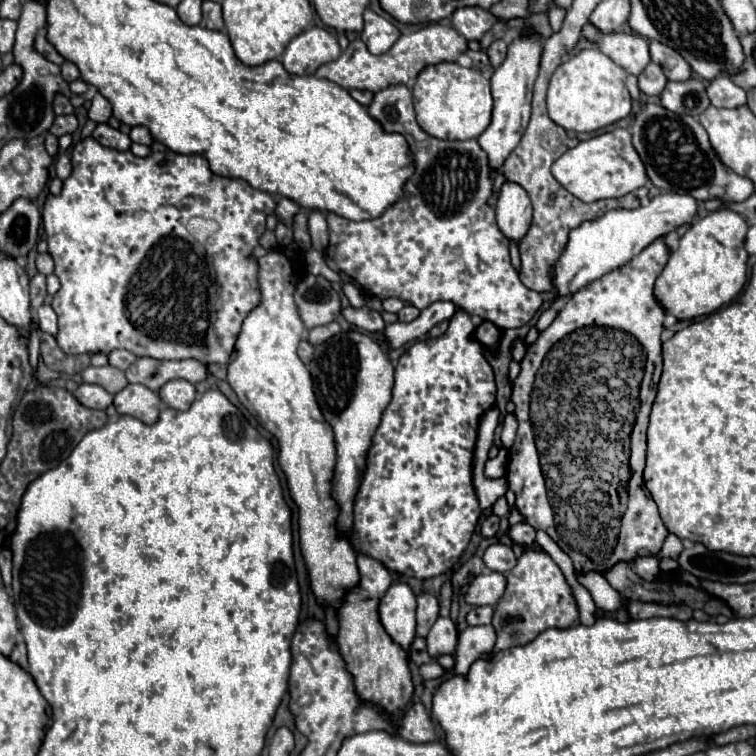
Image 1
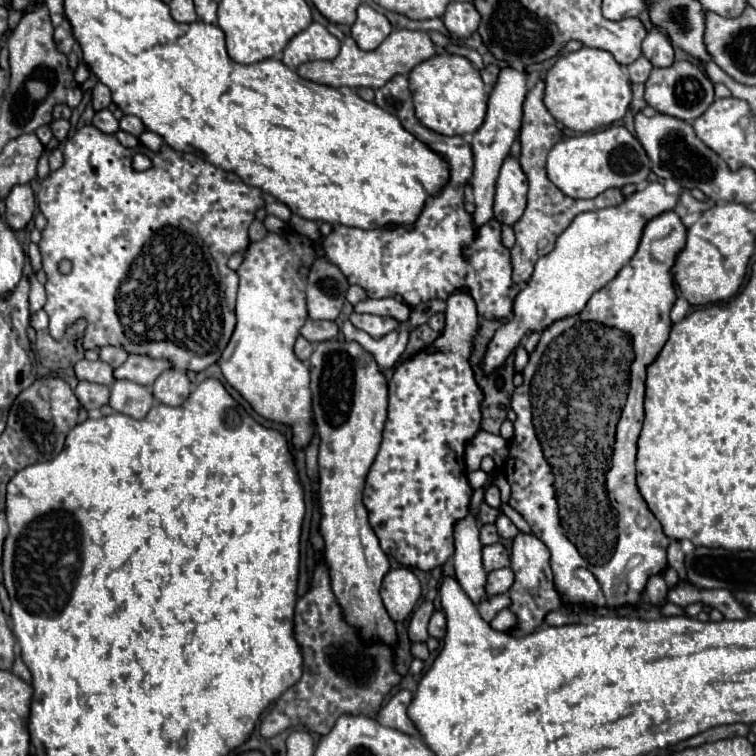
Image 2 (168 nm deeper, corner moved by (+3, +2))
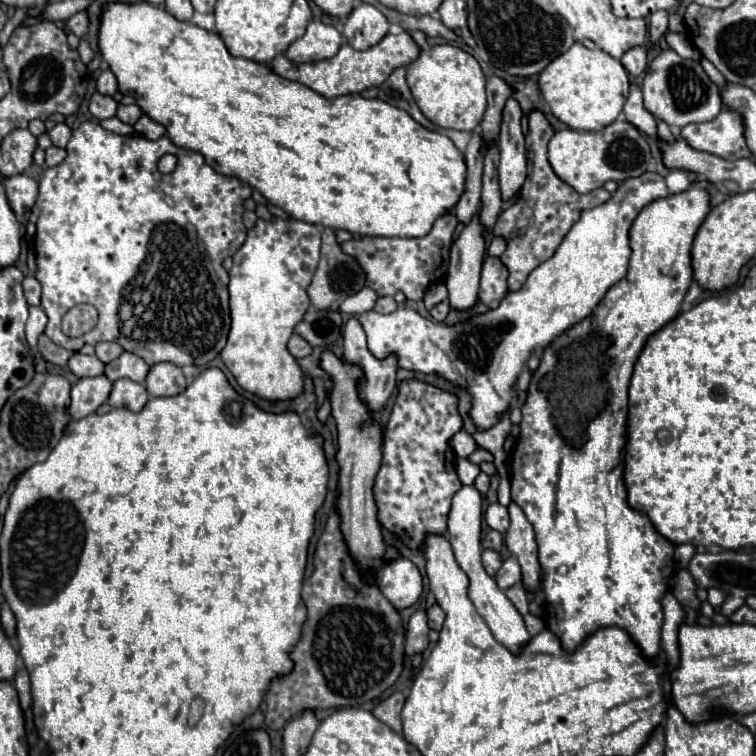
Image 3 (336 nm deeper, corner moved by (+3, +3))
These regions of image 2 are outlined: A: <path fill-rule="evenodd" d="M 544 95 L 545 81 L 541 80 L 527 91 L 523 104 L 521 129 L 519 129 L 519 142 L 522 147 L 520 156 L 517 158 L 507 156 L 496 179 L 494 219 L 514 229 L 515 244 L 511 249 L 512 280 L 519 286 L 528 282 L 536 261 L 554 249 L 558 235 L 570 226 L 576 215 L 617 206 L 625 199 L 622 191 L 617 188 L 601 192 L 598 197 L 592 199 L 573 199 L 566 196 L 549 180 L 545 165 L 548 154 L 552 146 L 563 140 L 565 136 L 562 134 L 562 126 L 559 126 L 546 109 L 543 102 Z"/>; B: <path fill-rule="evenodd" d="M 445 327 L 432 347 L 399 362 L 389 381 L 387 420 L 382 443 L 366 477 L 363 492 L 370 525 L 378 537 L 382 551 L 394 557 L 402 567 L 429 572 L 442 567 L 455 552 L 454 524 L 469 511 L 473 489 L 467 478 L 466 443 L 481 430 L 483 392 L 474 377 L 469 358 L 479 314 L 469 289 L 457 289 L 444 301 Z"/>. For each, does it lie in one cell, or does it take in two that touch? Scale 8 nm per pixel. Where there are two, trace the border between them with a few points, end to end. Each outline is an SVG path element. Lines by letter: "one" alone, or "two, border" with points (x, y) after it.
A: two, border (519, 157), (519, 164), (526, 177), (528, 186), (525, 207), (519, 218), (511, 225)
B: one

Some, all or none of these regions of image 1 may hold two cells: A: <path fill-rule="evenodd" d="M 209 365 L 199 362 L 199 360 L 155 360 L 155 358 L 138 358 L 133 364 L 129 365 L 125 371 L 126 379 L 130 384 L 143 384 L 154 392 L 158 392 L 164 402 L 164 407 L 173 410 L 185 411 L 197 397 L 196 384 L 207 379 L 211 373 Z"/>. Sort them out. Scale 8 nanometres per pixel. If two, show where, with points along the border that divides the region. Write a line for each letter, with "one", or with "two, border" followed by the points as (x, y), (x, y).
A: two, border (195, 385), (187, 379), (170, 379), (158, 391)

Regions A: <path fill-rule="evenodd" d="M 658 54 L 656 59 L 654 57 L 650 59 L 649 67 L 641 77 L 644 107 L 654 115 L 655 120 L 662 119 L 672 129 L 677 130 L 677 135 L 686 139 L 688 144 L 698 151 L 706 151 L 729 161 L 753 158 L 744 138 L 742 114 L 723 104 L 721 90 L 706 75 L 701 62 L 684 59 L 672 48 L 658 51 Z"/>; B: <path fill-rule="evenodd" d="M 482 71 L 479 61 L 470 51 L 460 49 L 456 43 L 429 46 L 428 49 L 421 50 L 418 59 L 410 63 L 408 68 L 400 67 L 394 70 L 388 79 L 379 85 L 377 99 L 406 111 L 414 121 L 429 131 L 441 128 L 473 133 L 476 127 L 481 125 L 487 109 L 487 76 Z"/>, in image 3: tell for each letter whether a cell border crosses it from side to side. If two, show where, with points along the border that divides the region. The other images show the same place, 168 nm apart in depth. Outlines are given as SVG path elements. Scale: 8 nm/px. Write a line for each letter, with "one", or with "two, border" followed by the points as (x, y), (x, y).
A: two, border (723, 104), (717, 115), (710, 120), (685, 124), (676, 129)
B: two, border (406, 68), (405, 78), (415, 104), (437, 128)

